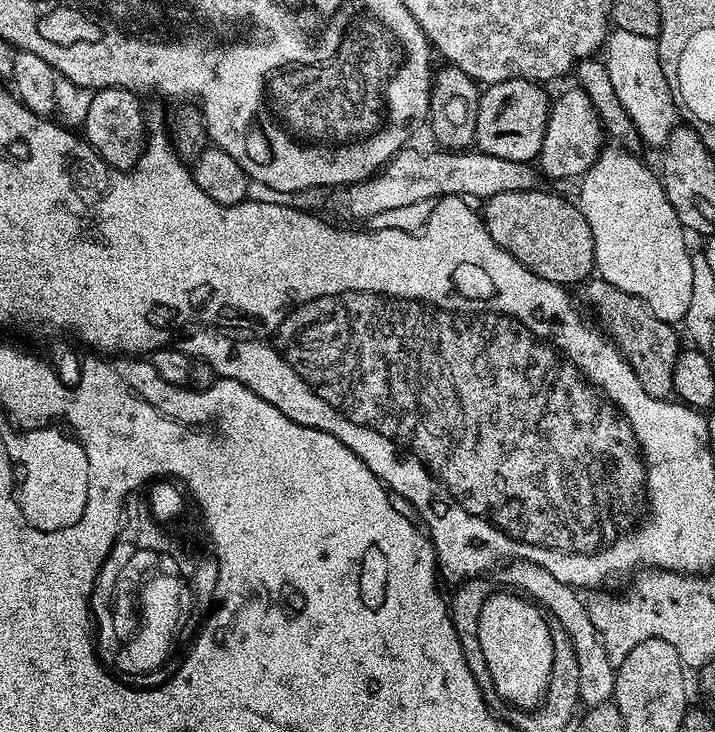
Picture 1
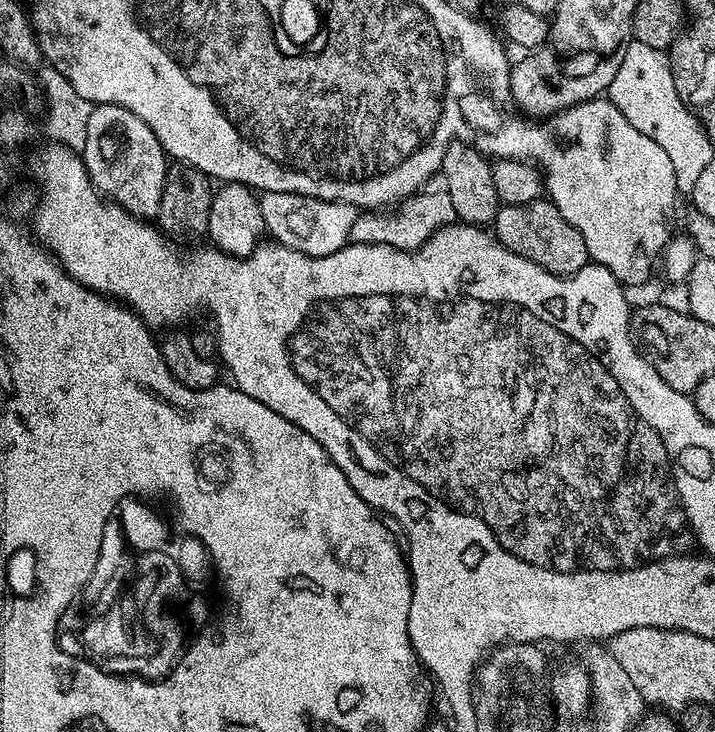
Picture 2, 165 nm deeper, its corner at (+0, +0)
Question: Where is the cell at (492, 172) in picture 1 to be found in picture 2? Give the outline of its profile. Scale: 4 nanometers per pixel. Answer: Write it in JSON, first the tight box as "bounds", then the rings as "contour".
{"bounds":[258,192,358,256],"contour":[[[260,192],[258,199],[265,233],[275,243],[307,256],[325,256],[342,250],[350,241],[350,226],[354,226],[358,215],[355,206],[341,200],[323,200],[289,192]]]}

